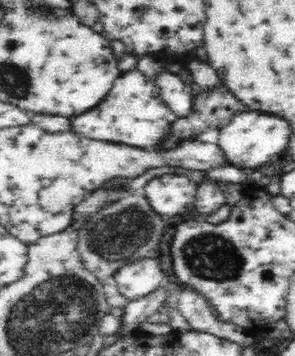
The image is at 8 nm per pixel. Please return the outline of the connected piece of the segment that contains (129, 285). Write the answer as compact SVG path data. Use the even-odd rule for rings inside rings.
M148 257L120 268L112 282L117 285L120 294L133 301L169 279L170 276L160 266L160 260Z

